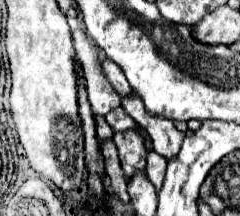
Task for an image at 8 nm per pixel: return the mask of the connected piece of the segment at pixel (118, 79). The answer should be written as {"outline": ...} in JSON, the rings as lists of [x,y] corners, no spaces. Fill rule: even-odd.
{"outline":[[[103,60],[103,70],[105,70],[105,76],[107,80],[113,84],[113,88],[117,90],[119,96],[131,96],[133,90],[129,88],[129,82],[125,80],[125,74],[121,72],[121,68],[117,68],[117,64],[113,64],[111,60]]]}

